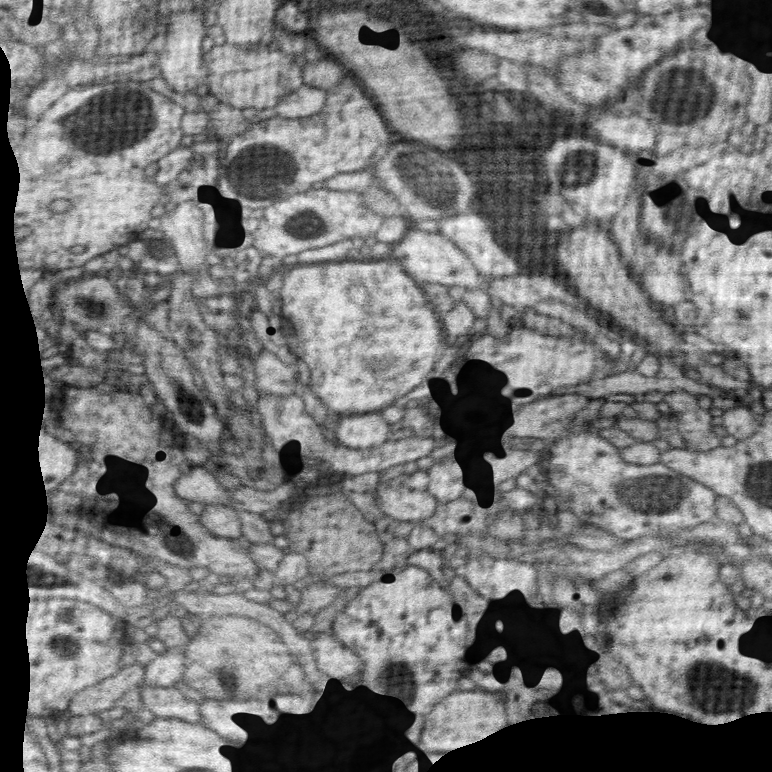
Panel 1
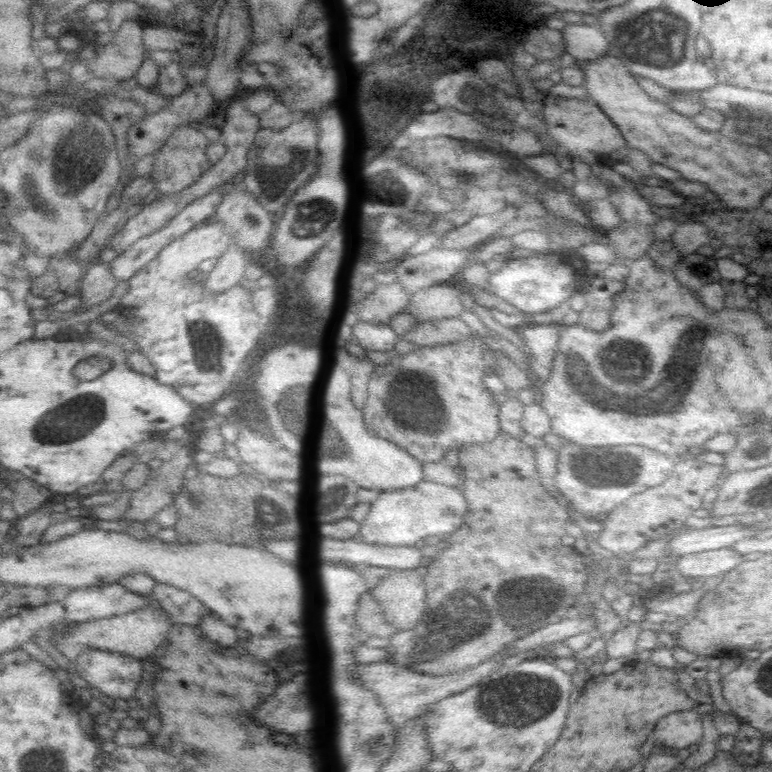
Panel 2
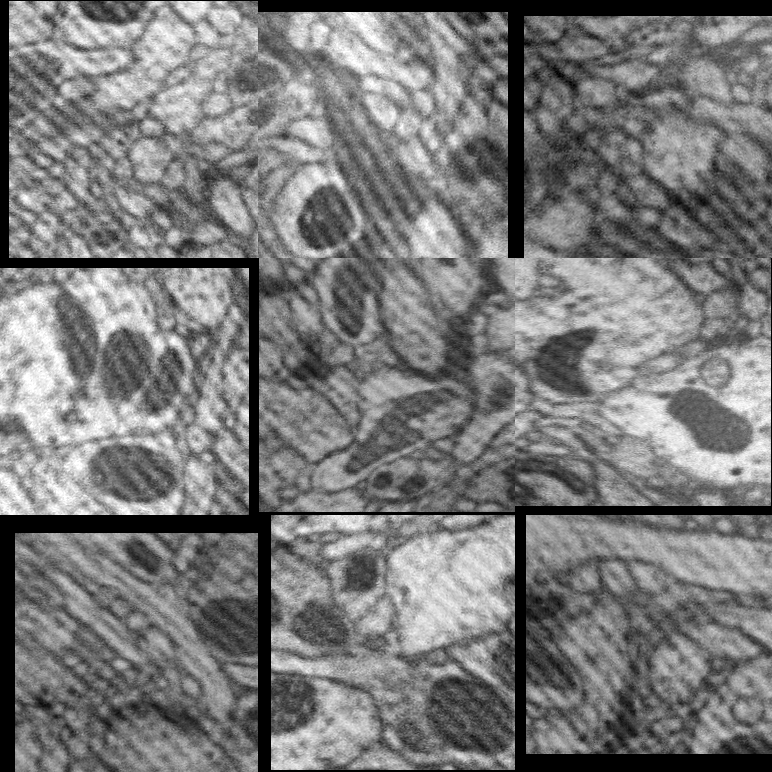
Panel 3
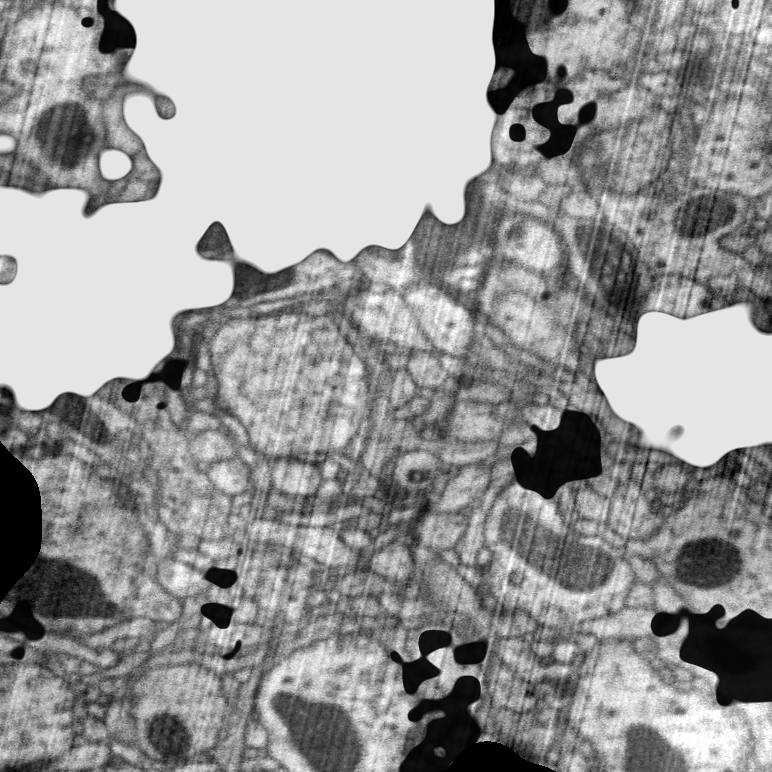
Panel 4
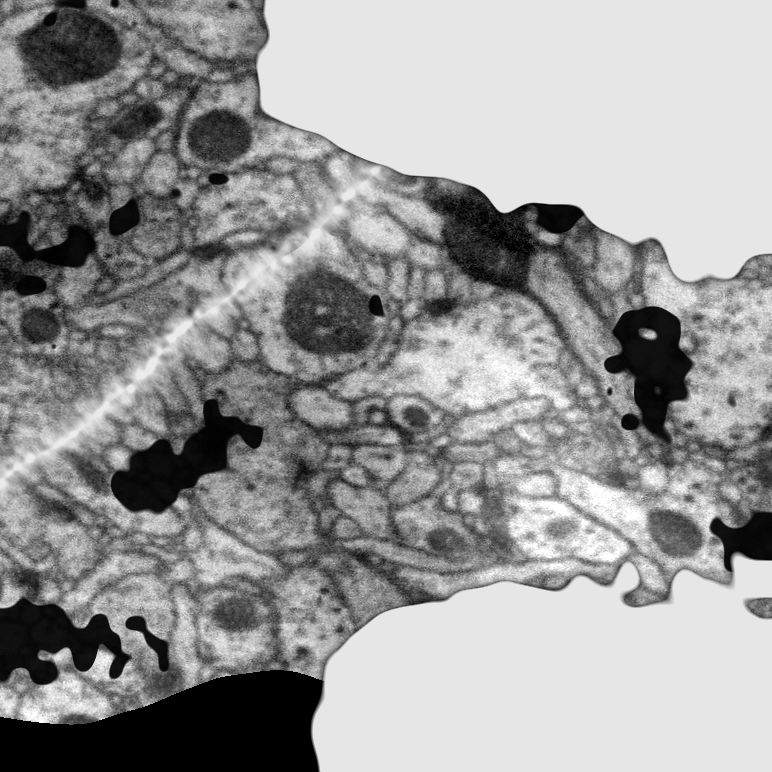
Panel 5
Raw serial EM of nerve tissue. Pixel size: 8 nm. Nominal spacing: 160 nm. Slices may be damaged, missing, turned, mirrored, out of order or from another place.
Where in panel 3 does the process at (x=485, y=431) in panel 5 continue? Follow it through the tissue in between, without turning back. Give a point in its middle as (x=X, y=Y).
(x=515, y=428)

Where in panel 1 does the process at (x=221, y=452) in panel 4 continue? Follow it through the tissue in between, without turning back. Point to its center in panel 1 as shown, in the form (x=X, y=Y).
(x=272, y=375)

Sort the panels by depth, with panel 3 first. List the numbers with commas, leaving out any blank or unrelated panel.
3, 2, 5, 1, 4

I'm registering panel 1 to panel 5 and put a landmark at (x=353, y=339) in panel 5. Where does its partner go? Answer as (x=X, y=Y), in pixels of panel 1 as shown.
(x=414, y=362)

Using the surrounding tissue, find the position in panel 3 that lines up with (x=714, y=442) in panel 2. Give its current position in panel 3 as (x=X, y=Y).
(x=39, y=434)

